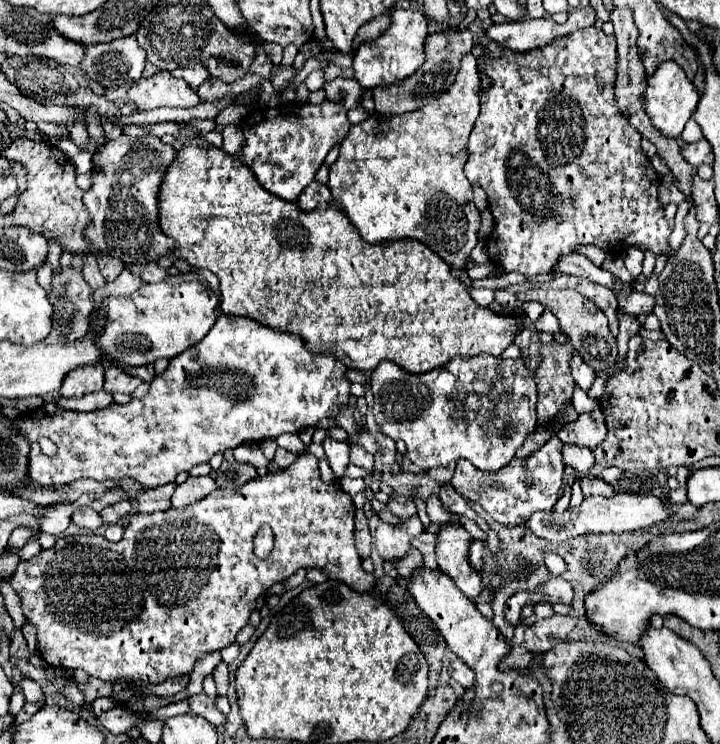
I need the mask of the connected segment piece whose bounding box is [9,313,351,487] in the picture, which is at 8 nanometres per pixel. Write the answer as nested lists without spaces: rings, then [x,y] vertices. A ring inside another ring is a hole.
[[[221,313],[215,327],[201,343],[171,359],[169,367],[153,377],[149,393],[141,399],[131,399],[125,405],[111,403],[105,409],[87,413],[65,411],[49,401],[25,413],[11,423],[9,429],[21,433],[29,441],[29,477],[43,487],[67,485],[77,479],[119,481],[123,477],[133,477],[145,487],[159,487],[173,483],[179,473],[191,471],[199,463],[209,463],[215,453],[235,449],[241,443],[277,439],[281,433],[299,433],[303,427],[317,427],[321,419],[339,415],[339,409],[347,407],[351,395],[347,371],[345,363],[335,359],[335,355],[311,353],[299,335],[275,331],[247,317]],[[41,437],[57,445],[55,455],[45,455],[41,451]]]

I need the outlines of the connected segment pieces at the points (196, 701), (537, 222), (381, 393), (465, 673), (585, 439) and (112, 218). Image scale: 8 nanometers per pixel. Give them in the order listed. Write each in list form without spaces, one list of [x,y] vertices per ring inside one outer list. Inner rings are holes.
[[[201,693],[201,695],[191,695],[191,697],[189,697],[189,705],[191,705],[191,711],[189,711],[189,713],[199,715],[199,717],[205,717],[205,719],[207,719],[211,725],[215,725],[215,727],[227,723],[225,715],[223,715],[223,713],[217,709],[217,705],[215,705],[215,697],[209,697],[209,695],[205,695],[205,693]]]
[[[587,29],[579,31],[579,35],[569,35],[567,39],[559,39],[559,43],[551,43],[551,47],[539,49],[539,51],[529,51],[529,53],[517,53],[517,51],[507,51],[493,39],[489,39],[485,33],[479,35],[477,43],[483,47],[487,53],[487,63],[479,65],[479,71],[485,71],[485,75],[491,79],[491,85],[487,89],[479,89],[481,97],[481,115],[475,121],[475,127],[469,137],[469,159],[465,163],[465,175],[473,185],[483,187],[483,191],[489,197],[489,209],[493,213],[495,227],[487,239],[487,255],[493,263],[503,267],[507,273],[509,271],[519,271],[527,277],[535,277],[539,273],[549,273],[557,265],[557,261],[563,255],[575,253],[579,245],[595,245],[603,249],[605,253],[621,253],[627,247],[637,247],[641,251],[653,251],[655,255],[667,253],[669,257],[673,255],[669,247],[669,235],[673,227],[665,221],[663,213],[663,203],[659,201],[657,187],[659,187],[659,175],[653,169],[651,161],[641,149],[641,133],[629,123],[625,115],[617,109],[615,103],[615,79],[617,79],[617,47],[615,47],[615,37],[605,35],[601,29]]]
[[[491,355],[477,357],[455,357],[447,365],[413,375],[399,369],[391,361],[379,363],[379,367],[371,373],[371,391],[375,395],[373,415],[377,425],[391,439],[401,439],[407,445],[409,459],[421,469],[445,467],[459,459],[469,459],[479,471],[499,471],[511,463],[515,451],[523,445],[529,433],[535,431],[537,415],[537,389],[531,371],[525,361],[519,359],[503,359]]]
[[[465,667],[465,669],[461,669],[461,671],[459,671],[459,669],[457,669],[457,671],[455,671],[455,669],[451,669],[451,671],[449,671],[449,675],[451,675],[453,679],[457,677],[455,681],[457,681],[459,685],[463,685],[465,689],[467,689],[467,687],[471,687],[471,683],[475,683],[475,675],[473,675],[473,671],[471,671],[471,669],[467,669],[467,667]]]
[[[597,409],[593,413],[583,413],[579,415],[577,421],[567,423],[557,437],[567,443],[567,445],[577,445],[577,447],[587,447],[587,449],[595,449],[607,435],[607,427],[605,427],[605,419],[603,413]]]
[[[127,137],[107,141],[93,155],[93,185],[85,191],[83,203],[87,205],[93,223],[85,235],[105,255],[117,257],[125,263],[151,263],[169,253],[173,239],[159,231],[157,193],[165,169],[175,159],[175,149],[165,145],[159,137]]]

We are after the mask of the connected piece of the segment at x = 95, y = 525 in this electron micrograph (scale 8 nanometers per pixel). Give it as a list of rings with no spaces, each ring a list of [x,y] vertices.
[[[79,507],[79,509],[73,513],[71,521],[73,521],[77,527],[89,529],[89,531],[97,531],[97,529],[103,525],[103,521],[99,519],[99,513],[93,511],[91,507]]]

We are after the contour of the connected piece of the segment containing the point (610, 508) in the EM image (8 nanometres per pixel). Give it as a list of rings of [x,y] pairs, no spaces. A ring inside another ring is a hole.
[[[619,493],[613,497],[587,497],[581,503],[579,513],[565,511],[565,513],[555,513],[555,511],[535,511],[525,525],[541,539],[553,541],[553,543],[563,543],[569,541],[577,535],[585,533],[625,533],[625,531],[635,531],[635,529],[645,529],[651,525],[657,525],[661,521],[667,521],[671,517],[671,509],[663,499],[657,499],[653,495],[633,495],[633,493]]]

